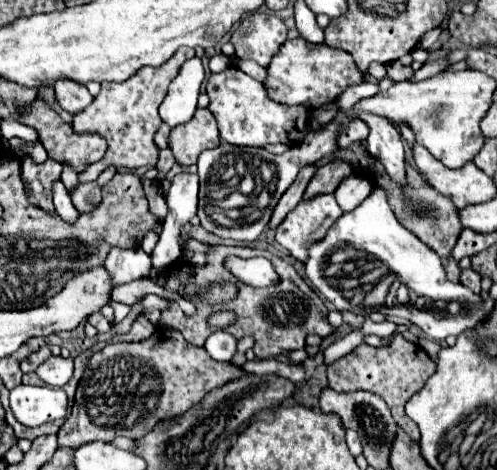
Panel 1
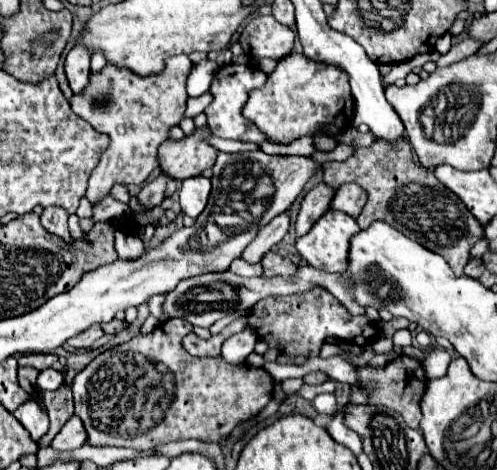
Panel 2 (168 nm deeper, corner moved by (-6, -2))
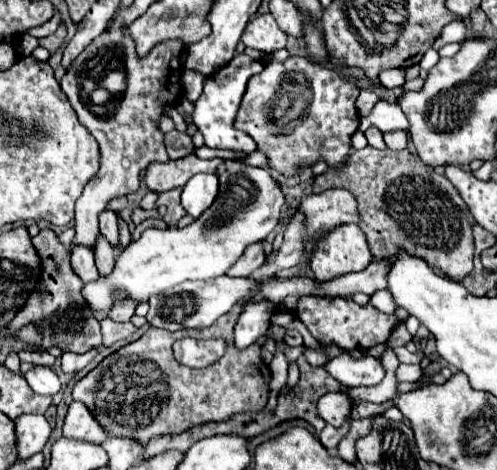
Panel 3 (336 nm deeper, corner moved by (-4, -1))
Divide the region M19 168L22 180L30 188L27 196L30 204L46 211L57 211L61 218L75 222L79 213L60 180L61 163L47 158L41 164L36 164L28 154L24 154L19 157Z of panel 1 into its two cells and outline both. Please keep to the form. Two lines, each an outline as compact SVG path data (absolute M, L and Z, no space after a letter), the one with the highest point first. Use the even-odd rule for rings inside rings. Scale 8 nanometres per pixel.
M24 154L19 157L19 168L22 180L30 188L27 196L30 204L46 211L55 211L53 182L61 177L61 163L53 158L47 158L41 164L36 164L28 154Z
M57 178L53 182L53 203L55 211L57 211L61 218L69 222L75 222L75 219L79 215L78 210L76 210L71 196L68 194L68 190L66 190L66 186L60 179Z

